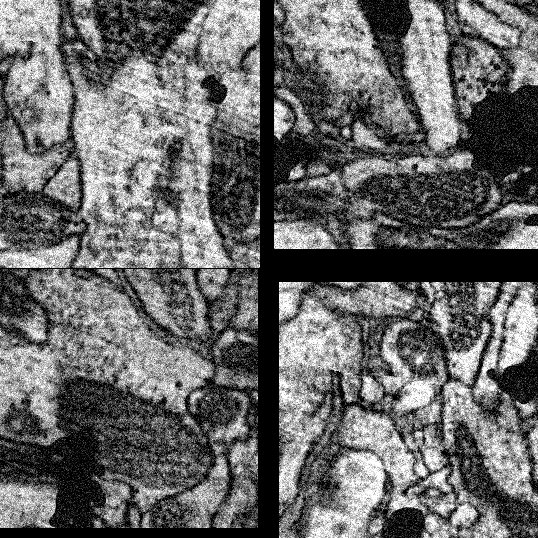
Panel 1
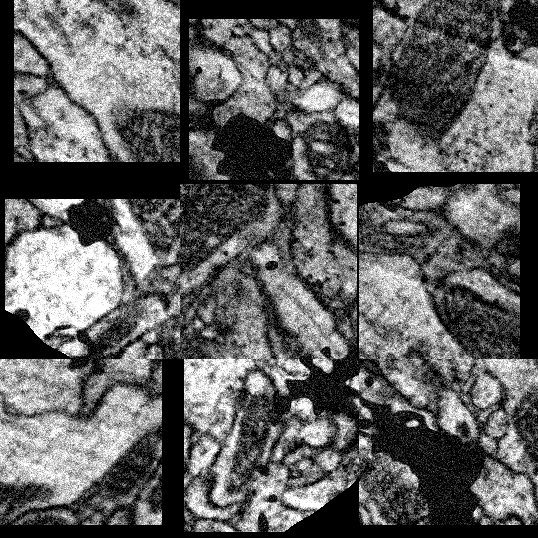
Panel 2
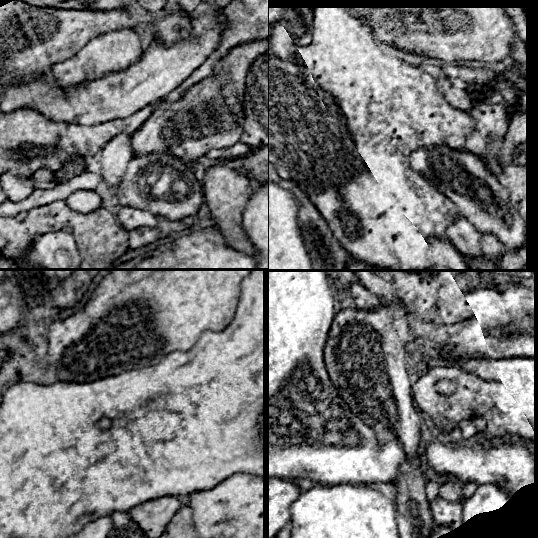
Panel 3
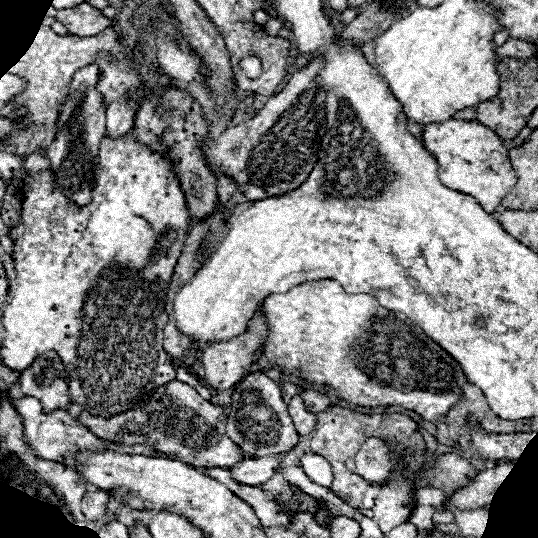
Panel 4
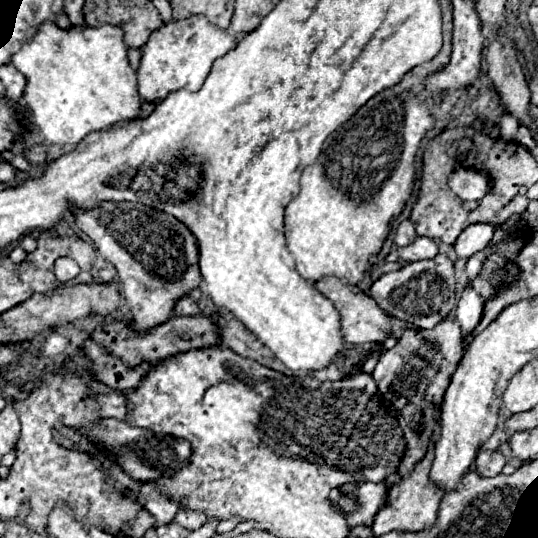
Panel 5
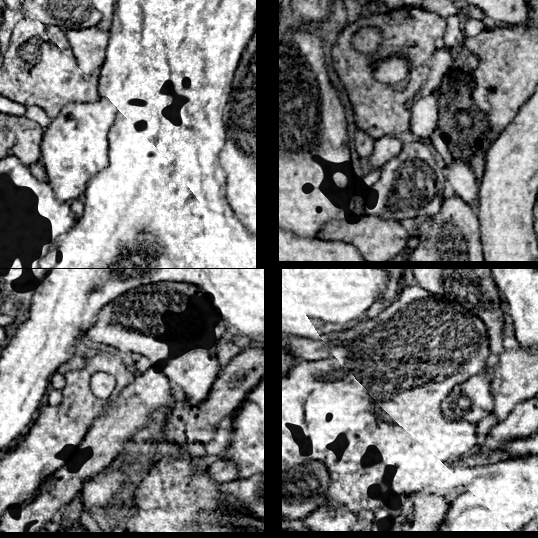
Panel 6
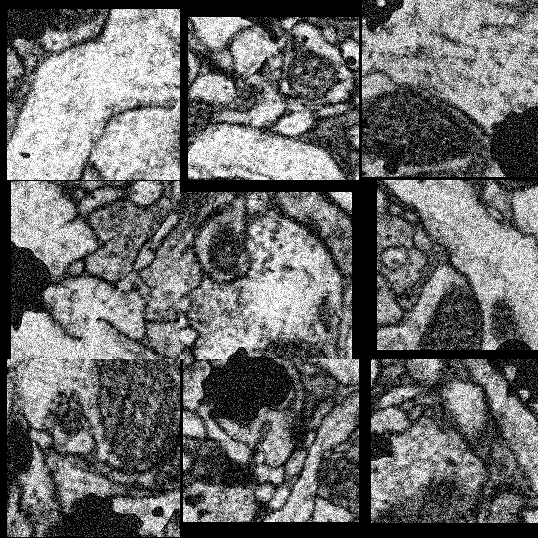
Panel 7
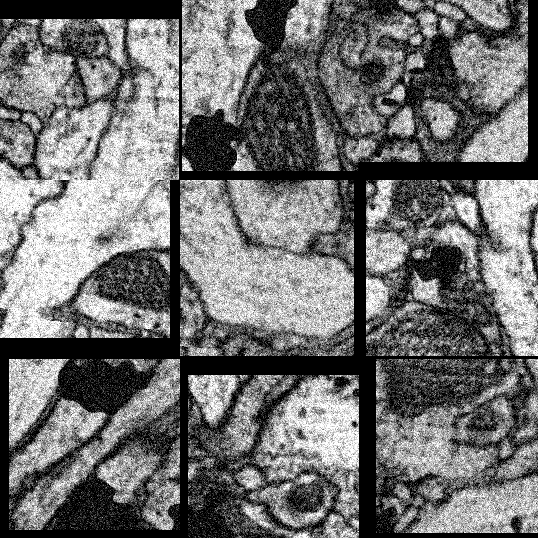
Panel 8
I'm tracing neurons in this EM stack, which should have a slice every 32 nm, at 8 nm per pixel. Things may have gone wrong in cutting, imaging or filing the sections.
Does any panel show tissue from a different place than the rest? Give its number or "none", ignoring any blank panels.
none

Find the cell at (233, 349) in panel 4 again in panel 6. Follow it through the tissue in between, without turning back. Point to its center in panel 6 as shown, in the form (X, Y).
(378, 241)

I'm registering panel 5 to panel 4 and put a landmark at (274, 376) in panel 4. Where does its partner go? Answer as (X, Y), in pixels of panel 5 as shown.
(376, 273)

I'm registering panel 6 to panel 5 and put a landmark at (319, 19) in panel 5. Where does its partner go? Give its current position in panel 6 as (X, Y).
(152, 18)

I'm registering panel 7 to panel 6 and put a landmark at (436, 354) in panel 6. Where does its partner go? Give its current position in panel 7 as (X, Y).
(126, 413)

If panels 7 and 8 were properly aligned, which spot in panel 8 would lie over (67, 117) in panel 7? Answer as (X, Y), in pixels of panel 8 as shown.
(264, 283)

